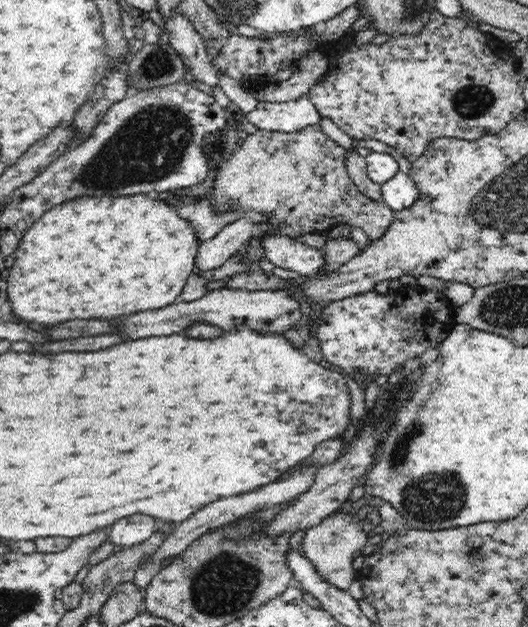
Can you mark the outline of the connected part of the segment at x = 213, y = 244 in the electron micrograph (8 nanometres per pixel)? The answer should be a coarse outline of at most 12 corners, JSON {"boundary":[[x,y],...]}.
{"boundary":[[242,212],[213,239],[200,242],[195,266],[221,267],[267,222],[263,212]]}

